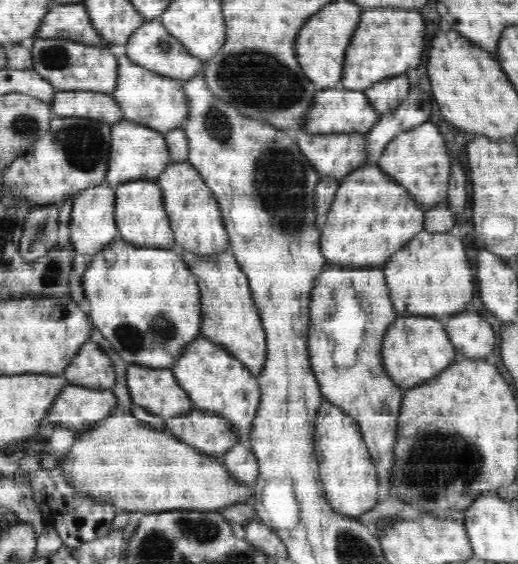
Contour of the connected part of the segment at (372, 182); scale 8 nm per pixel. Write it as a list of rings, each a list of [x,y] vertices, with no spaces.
[[[361,165],[340,180],[340,185],[327,222],[321,229],[322,253],[327,265],[346,268],[379,268],[396,252],[406,247],[419,232],[425,230],[426,210],[415,201],[406,187],[383,172],[379,165]]]

